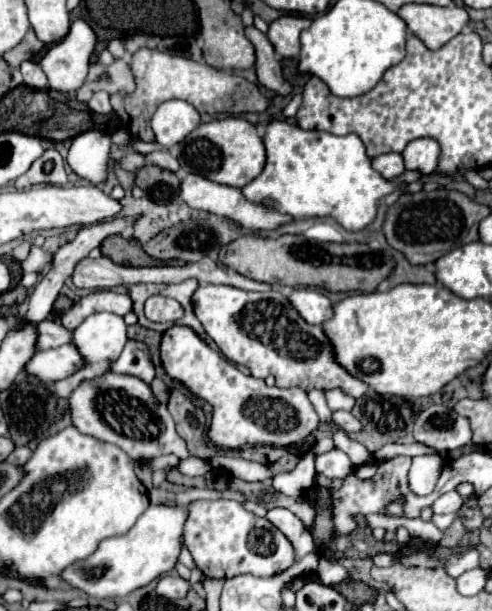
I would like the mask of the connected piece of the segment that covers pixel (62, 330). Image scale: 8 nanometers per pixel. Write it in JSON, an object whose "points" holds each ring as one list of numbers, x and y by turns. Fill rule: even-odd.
{"points":[[48,319,40,323,40,341,36,343,36,349,60,347,70,341,72,341,72,331,68,331,60,321]]}

